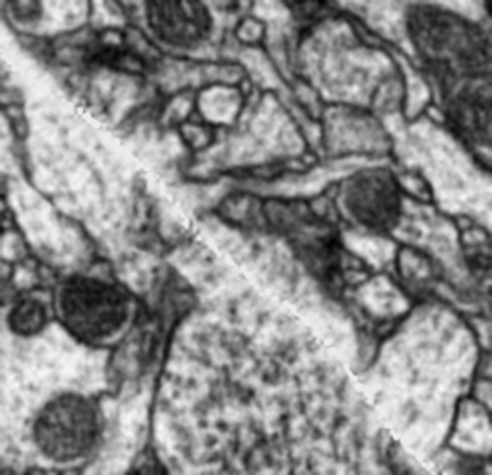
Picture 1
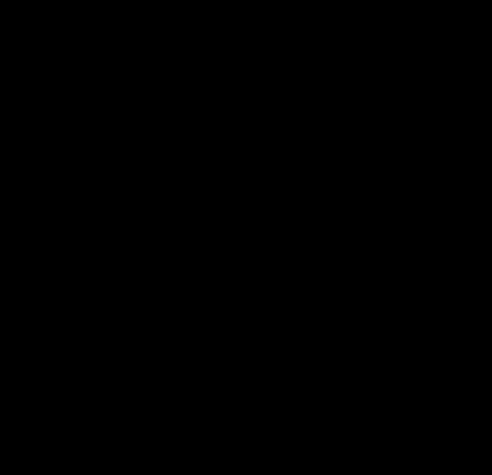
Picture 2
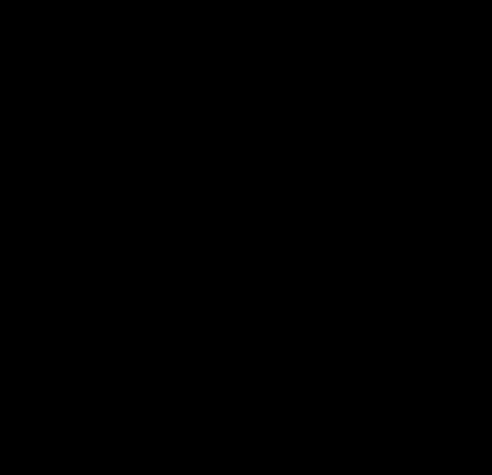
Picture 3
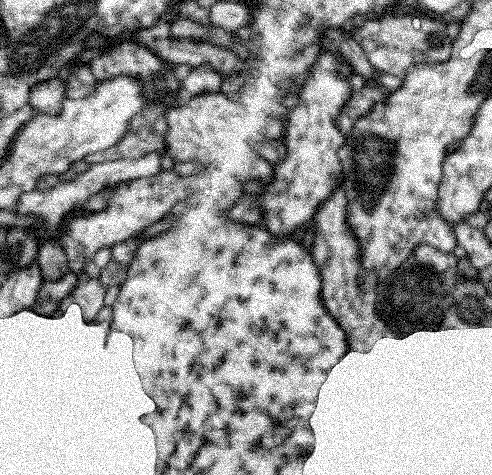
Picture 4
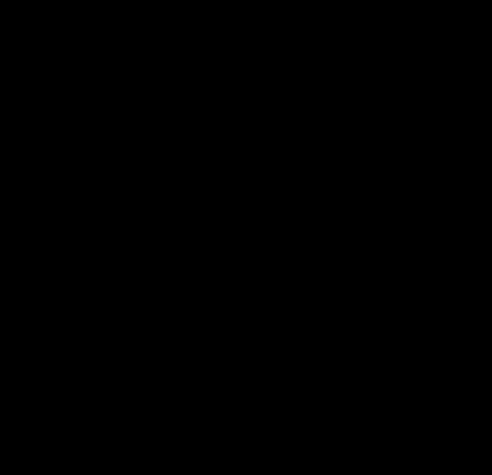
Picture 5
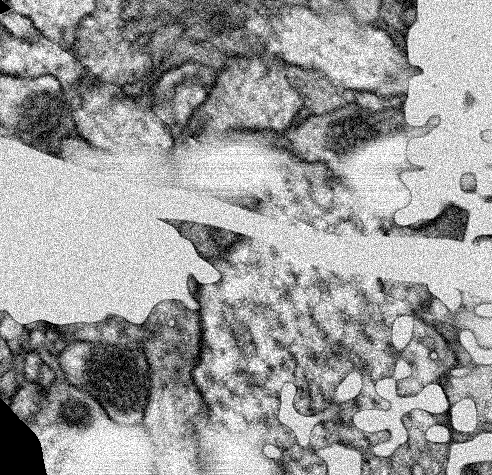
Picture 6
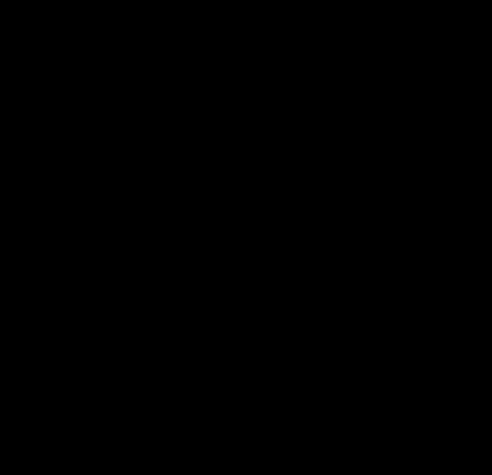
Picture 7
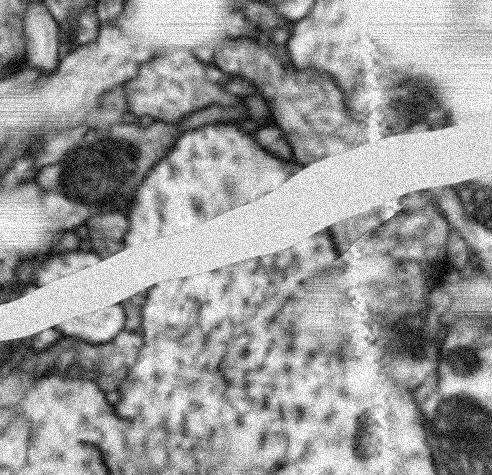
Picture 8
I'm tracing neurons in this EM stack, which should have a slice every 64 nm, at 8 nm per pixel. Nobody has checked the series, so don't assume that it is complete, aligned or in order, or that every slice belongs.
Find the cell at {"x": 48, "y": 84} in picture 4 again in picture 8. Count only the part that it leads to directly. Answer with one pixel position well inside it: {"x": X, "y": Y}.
{"x": 40, "y": 31}

